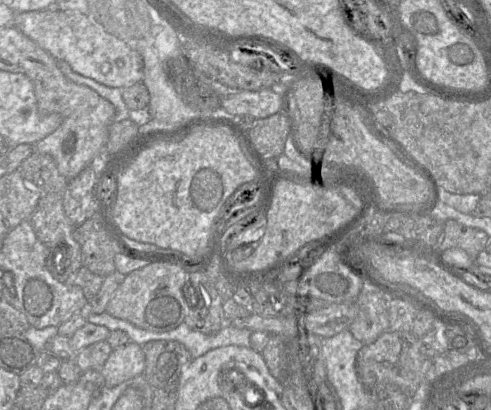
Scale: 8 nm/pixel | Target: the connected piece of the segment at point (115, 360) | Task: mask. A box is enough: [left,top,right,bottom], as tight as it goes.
[100,341,145,387]

